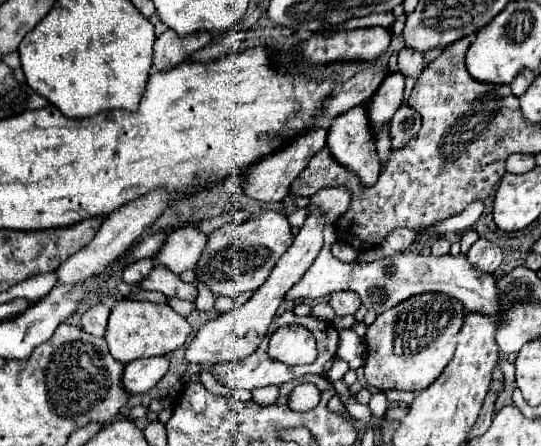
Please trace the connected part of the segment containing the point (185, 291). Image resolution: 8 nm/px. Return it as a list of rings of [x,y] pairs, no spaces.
[[[154,266],[154,270],[138,284],[142,290],[156,290],[162,292],[166,298],[182,298],[182,300],[196,300],[198,290],[196,284],[186,284],[174,272],[166,270],[164,266]]]

